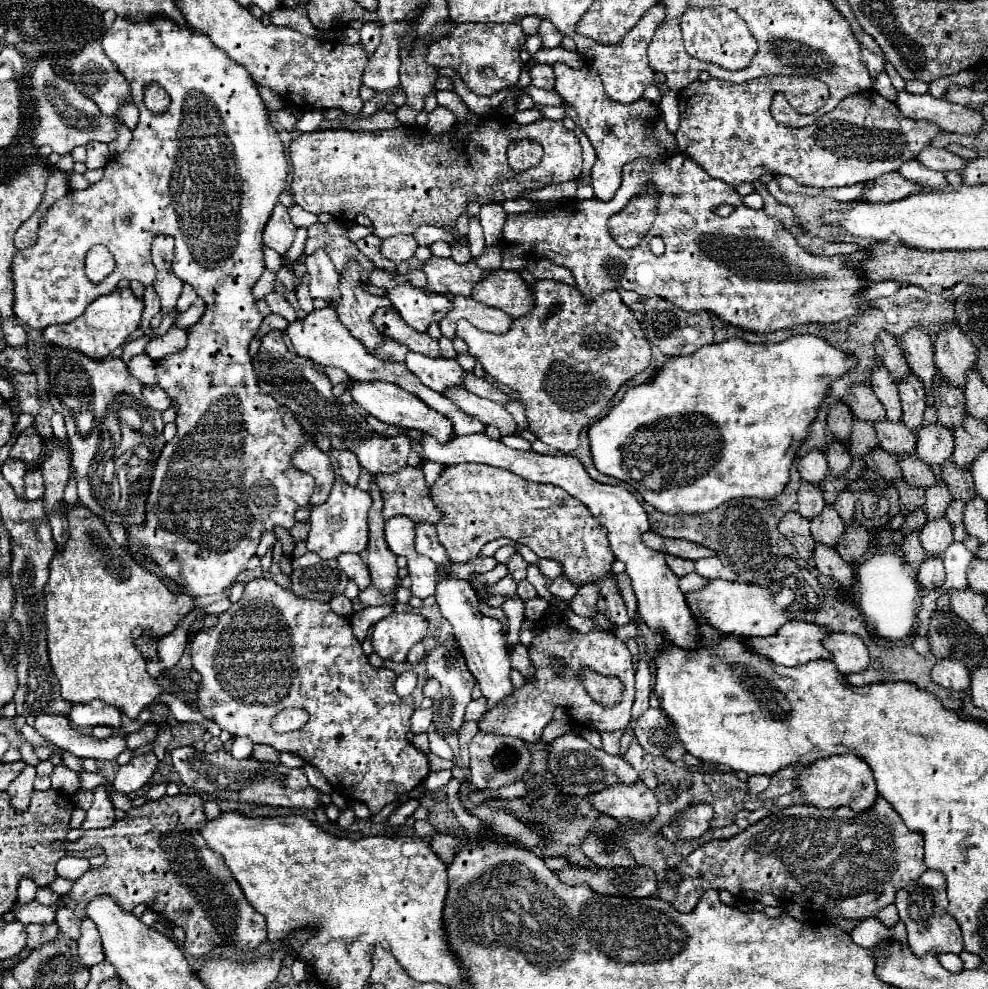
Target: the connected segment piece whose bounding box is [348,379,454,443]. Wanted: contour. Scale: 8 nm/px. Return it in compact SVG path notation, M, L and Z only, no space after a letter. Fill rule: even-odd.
M348 381L348 393L352 395L352 399L366 409L370 415L374 415L376 419L384 421L384 423L392 423L398 427L410 427L410 429L418 429L422 433L428 433L432 437L436 437L440 443L450 441L450 437L454 435L452 431L452 421L444 415L440 415L438 411L434 411L432 407L428 407L422 399L418 399L416 395L404 391L402 387L396 387L396 383L386 383L386 381Z

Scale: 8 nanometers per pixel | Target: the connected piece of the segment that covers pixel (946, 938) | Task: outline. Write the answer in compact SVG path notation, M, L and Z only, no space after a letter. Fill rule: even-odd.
M926 871L908 887L896 893L896 907L898 915L906 925L908 943L916 957L924 953L960 953L962 933L956 919L948 913L948 899L946 899L946 879L938 871Z

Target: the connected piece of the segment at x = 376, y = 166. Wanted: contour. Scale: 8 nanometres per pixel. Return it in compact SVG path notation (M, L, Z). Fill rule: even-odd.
M470 115L466 123L454 123L452 131L448 131L446 135L442 137L430 137L424 129L420 131L418 127L414 125L402 125L398 129L388 129L388 131L348 131L348 129L318 129L318 131L312 131L312 133L300 133L294 141L290 141L290 165L292 165L292 183L290 183L290 191L292 191L292 199L304 207L306 211L310 213L330 213L334 217L340 217L340 223L346 223L346 221L354 221L356 215L366 215L372 225L374 225L374 233L380 237L380 239L386 239L386 237L392 237L392 235L398 235L398 233L412 233L416 227L424 225L424 223L430 223L430 225L436 225L436 227L442 227L442 225L454 225L458 215L466 211L466 203L468 201L478 201L478 203L502 203L506 199L518 199L518 195L524 191L524 189L536 189L536 187L544 187L544 185L550 185L550 183L562 183L562 181L570 181L570 179L578 179L580 177L580 171L582 171L582 147L576 139L576 135L566 129L562 125L562 121L552 121L552 119L540 119L536 123L530 123L530 125L518 125L512 117L508 115ZM518 139L530 139L530 141L538 141L544 149L544 157L538 165L522 171L522 173L514 173L508 165L508 157L506 157L506 149L512 141L518 141ZM478 147L484 147L486 153L482 155L478 151Z

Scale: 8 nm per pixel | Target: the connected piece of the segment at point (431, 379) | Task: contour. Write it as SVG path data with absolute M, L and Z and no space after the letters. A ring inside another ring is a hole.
M408 351L404 363L426 387L438 393L442 393L450 385L462 385L464 369L458 365L456 359L444 359L444 357L430 359L426 355Z

